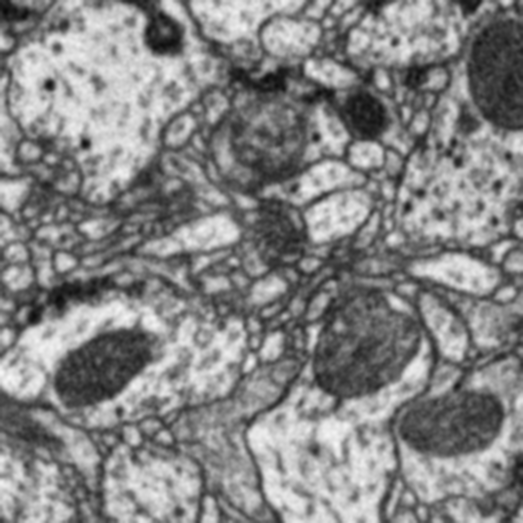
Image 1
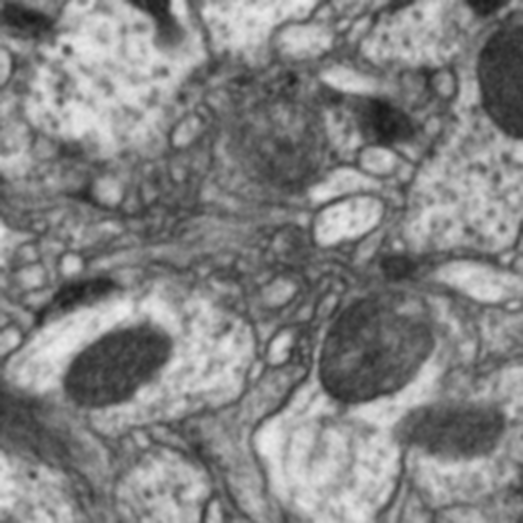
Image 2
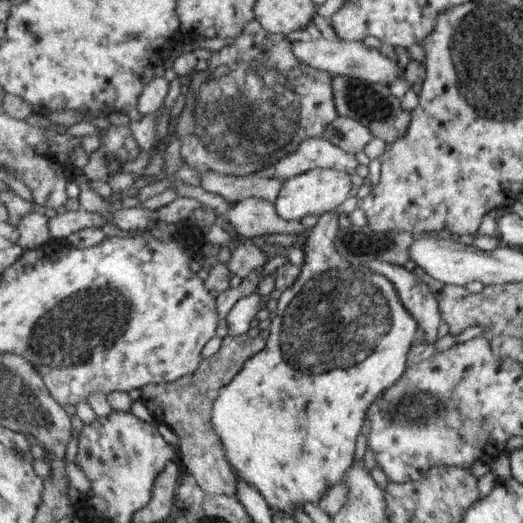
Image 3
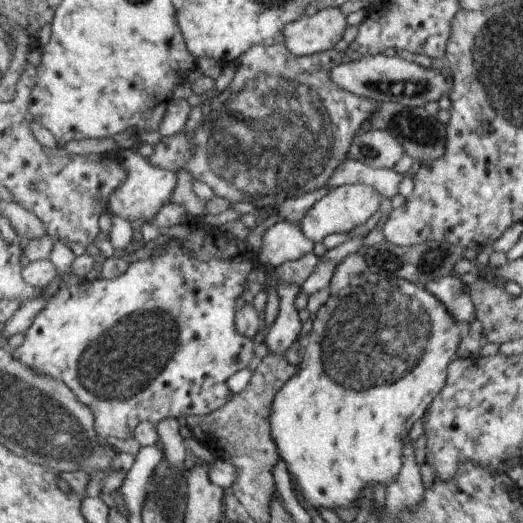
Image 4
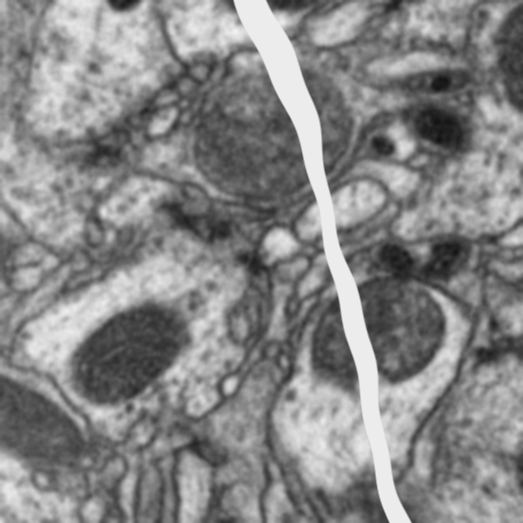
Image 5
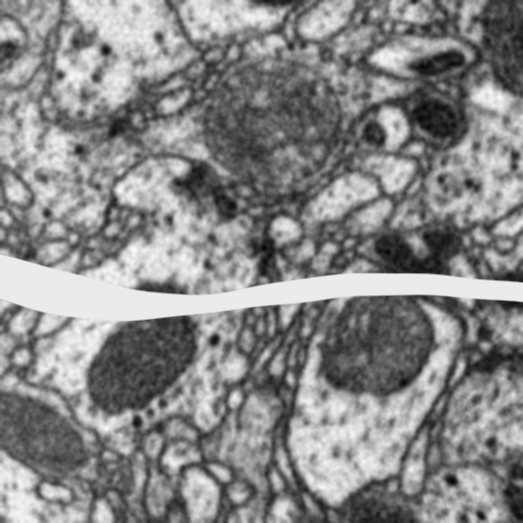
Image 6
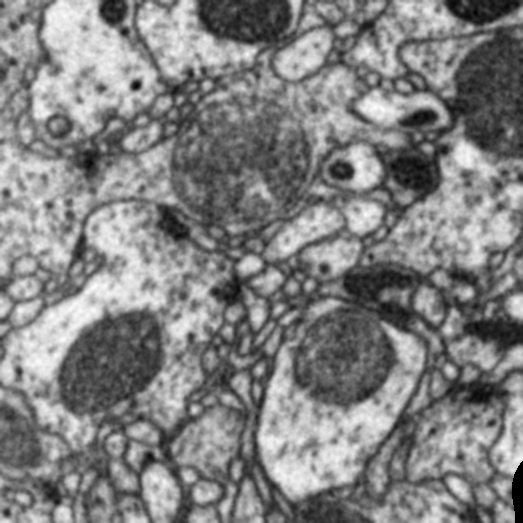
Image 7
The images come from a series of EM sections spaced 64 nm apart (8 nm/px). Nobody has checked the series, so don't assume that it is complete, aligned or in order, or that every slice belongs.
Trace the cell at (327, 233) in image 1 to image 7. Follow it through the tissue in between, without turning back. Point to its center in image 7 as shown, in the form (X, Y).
(317, 221)

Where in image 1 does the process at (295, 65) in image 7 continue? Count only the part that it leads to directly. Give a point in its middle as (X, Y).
(284, 38)

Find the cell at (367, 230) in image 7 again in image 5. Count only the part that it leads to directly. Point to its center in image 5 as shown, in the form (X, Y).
(401, 182)

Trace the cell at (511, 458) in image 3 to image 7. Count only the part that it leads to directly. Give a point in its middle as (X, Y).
(512, 457)

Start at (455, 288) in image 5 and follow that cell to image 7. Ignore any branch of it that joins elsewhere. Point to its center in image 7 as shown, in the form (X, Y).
(427, 302)

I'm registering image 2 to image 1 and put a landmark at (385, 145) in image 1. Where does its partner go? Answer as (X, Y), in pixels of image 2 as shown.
(393, 151)

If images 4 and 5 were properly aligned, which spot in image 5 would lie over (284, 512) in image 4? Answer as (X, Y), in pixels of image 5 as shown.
(279, 514)

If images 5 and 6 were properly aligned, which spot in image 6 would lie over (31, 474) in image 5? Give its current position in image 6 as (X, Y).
(35, 485)

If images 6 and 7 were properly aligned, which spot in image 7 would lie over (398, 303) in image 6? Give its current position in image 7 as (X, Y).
(362, 323)

